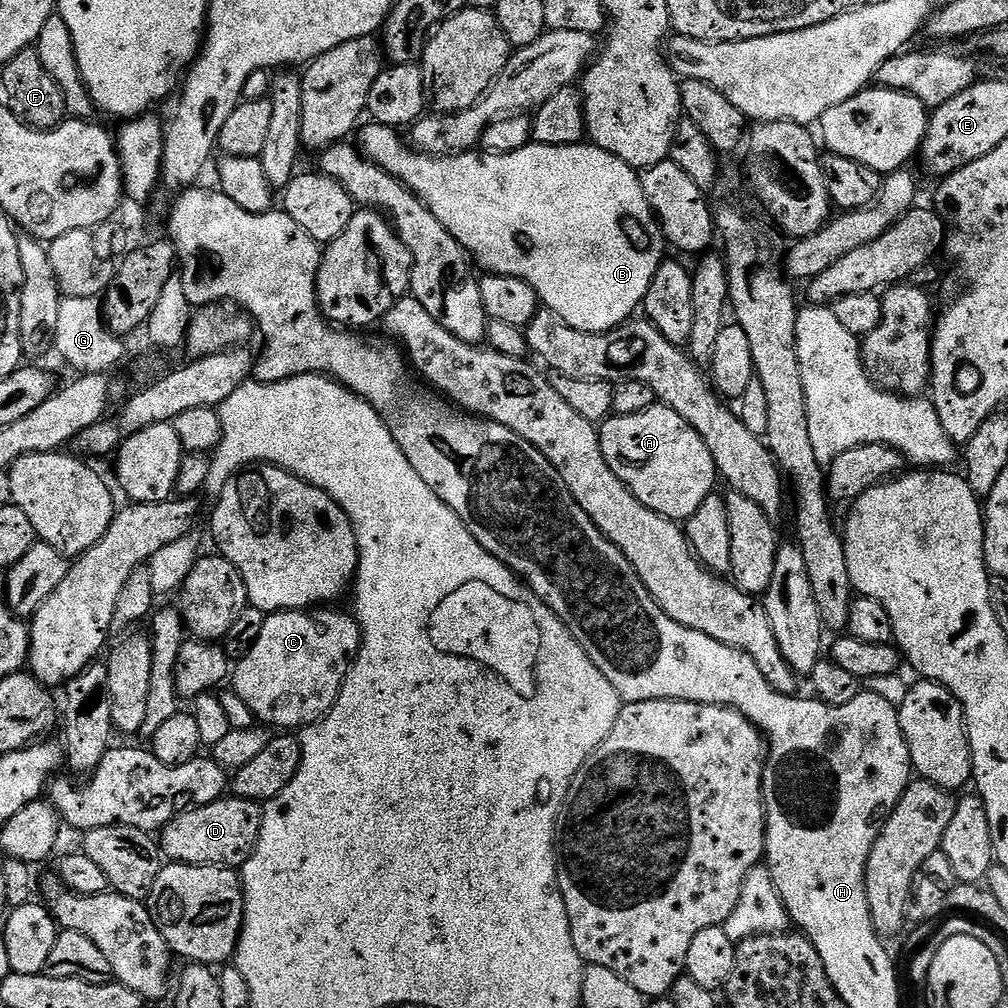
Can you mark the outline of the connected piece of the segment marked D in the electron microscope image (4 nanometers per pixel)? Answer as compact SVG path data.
M221 798L193 806L187 812L174 817L159 833L158 843L163 855L177 864L218 866L243 869L258 846L258 834L262 834L263 807L255 800Z

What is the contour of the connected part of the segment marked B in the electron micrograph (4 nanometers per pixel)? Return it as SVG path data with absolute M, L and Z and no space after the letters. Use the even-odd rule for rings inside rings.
M375 122L366 124L363 125L364 133L362 133L363 128L359 133L359 136L361 135L360 144L358 143L359 151L371 164L377 164L382 170L386 170L386 174L404 183L432 211L434 218L438 218L438 222L442 222L442 226L446 226L446 230L454 234L454 238L467 250L469 257L477 265L480 263L484 267L485 273L493 276L513 276L519 280L525 280L536 291L543 307L558 314L567 324L574 326L574 330L583 332L610 332L614 328L621 327L635 313L632 311L635 308L637 311L643 305L646 294L650 290L650 284L654 282L654 276L658 274L658 266L666 258L666 252L664 252L666 241L660 222L652 213L650 202L642 190L637 169L631 168L614 154L596 147L591 142L581 142L570 146L550 146L529 142L526 147L506 154L473 150L454 156L430 156L427 152L421 152L413 147L405 137L404 141L397 129Z

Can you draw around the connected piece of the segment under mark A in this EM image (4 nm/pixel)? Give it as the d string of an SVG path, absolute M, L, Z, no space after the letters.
M657 402L653 408L642 410L642 414L613 414L599 425L598 431L606 466L610 466L614 474L618 474L618 478L632 491L634 498L642 502L642 506L650 506L650 510L662 514L668 520L686 522L696 513L698 506L702 506L702 502L713 495L715 488L712 487L718 484L718 473L706 442L702 442L698 433L665 404Z

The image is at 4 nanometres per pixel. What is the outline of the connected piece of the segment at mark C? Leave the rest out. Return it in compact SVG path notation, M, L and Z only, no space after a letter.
M324 606L315 613L316 620L304 610L295 612L273 612L265 615L264 625L262 626L262 634L258 634L258 642L254 642L254 646L248 651L245 656L235 661L234 667L230 672L230 688L238 694L238 698L242 698L242 702L246 702L246 706L250 706L250 710L255 714L257 721L261 725L271 726L276 730L303 730L317 724L323 716L328 715L328 711L334 706L334 702L338 698L338 694L342 690L342 682L346 678L348 669L352 666L352 661L355 660L358 650L360 649L360 624L356 621L355 615L351 611L339 612L336 606Z

